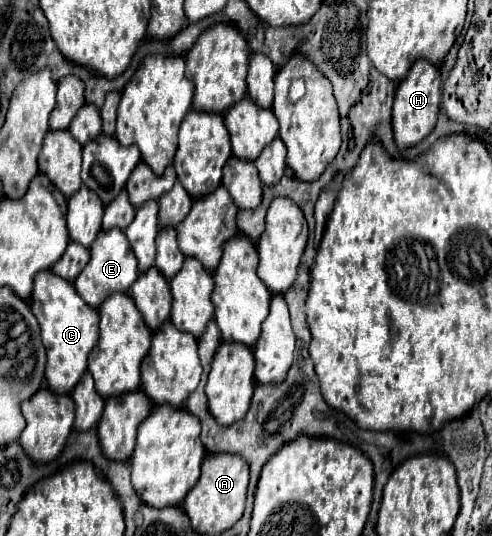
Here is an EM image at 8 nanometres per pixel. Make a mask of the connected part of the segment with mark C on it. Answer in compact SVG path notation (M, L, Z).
M51 270L35 276L35 288L31 296L31 310L39 320L43 346L47 348L47 384L57 394L69 394L87 370L87 354L97 344L99 334L99 312L85 304L77 294L75 286Z

